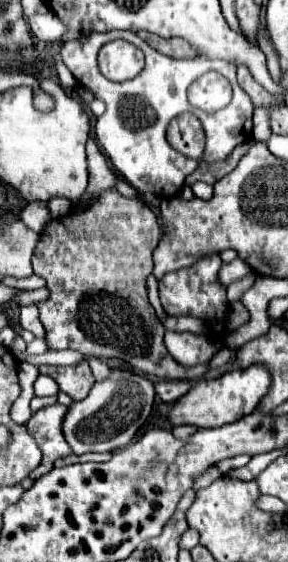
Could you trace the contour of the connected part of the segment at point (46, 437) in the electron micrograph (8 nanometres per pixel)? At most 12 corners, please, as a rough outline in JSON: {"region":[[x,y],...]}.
{"region":[[44,406],[28,422],[42,450],[33,480],[72,454],[62,436],[68,406]]}

